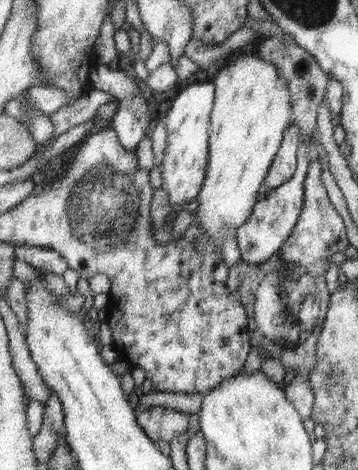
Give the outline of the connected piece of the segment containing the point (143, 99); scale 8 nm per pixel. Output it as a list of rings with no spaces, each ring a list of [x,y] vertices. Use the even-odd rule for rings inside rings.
[[[98,64],[90,72],[90,84],[92,88],[99,89],[110,93],[119,102],[120,106],[116,115],[113,116],[112,128],[115,129],[121,143],[130,150],[136,150],[138,144],[146,138],[148,126],[152,122],[150,110],[148,110],[149,91],[132,75],[131,71],[120,70],[113,64]]]

